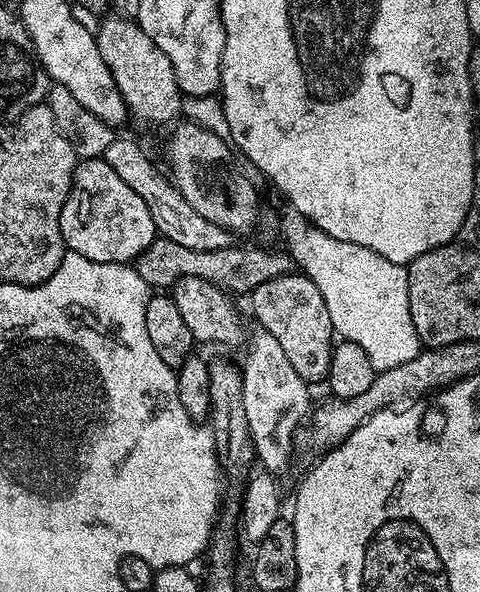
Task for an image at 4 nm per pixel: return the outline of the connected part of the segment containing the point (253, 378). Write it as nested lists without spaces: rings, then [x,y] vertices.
[[[256,327],[245,344],[247,356],[241,362],[242,402],[249,422],[251,441],[258,463],[269,472],[281,474],[291,460],[295,432],[306,421],[309,406],[309,384],[290,365],[289,358],[278,345],[277,338],[264,328]]]

